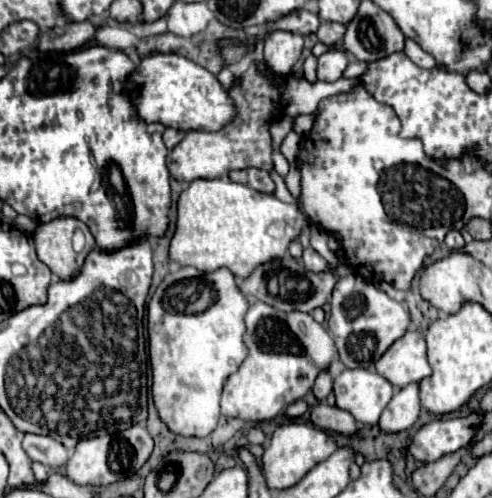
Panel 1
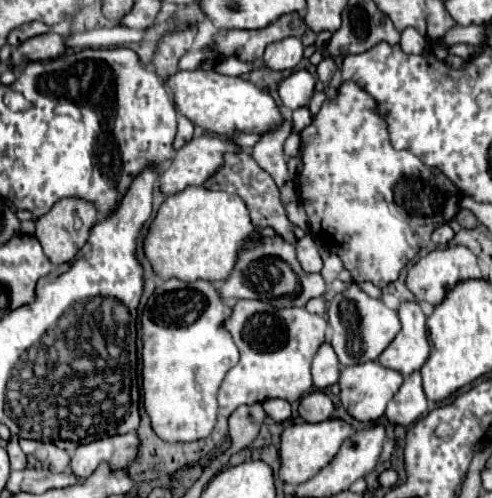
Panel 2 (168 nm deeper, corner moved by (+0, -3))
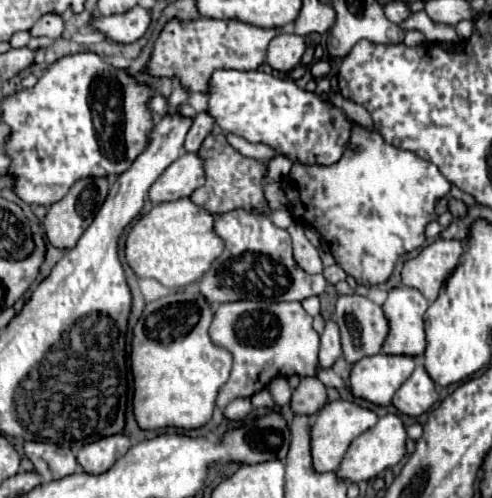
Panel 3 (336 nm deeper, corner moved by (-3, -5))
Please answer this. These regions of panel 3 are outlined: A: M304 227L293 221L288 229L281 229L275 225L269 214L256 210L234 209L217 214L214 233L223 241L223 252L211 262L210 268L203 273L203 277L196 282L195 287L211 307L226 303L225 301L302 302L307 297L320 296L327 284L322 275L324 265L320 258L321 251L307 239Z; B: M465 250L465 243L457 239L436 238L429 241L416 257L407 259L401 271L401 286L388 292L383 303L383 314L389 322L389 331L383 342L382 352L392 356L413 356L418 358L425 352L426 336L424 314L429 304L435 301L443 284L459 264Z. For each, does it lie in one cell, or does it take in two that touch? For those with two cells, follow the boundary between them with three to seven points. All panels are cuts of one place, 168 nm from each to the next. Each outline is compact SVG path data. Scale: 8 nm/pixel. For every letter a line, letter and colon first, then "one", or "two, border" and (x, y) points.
A: two, border (288, 229), (291, 238), (292, 256), (296, 264), (307, 272), (321, 274)
B: two, border (402, 285), (416, 288), (429, 302)

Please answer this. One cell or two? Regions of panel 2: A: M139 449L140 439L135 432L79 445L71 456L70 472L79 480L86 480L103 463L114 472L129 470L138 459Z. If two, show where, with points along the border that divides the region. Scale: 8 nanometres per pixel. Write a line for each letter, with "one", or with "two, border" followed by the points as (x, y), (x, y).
A: one

